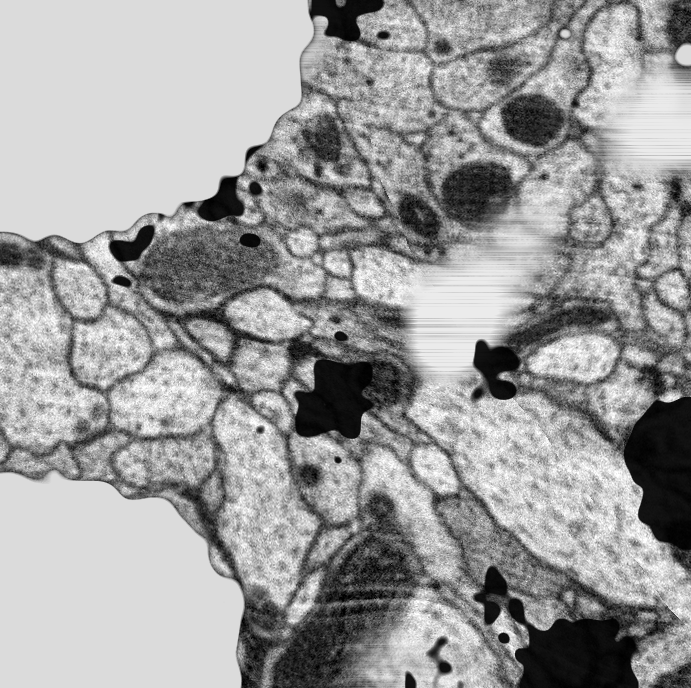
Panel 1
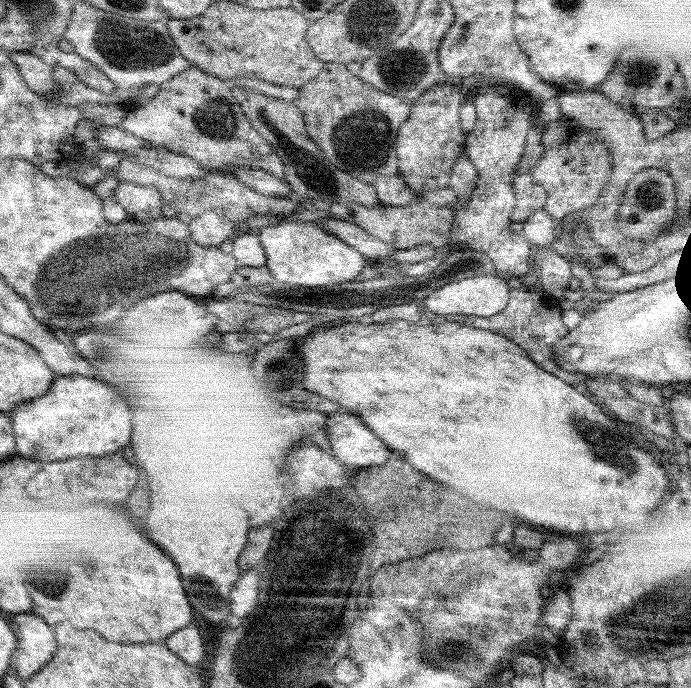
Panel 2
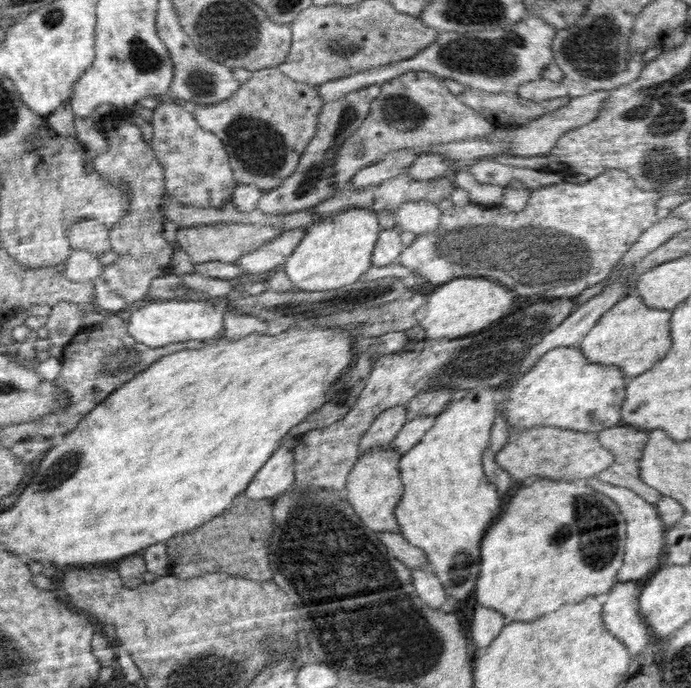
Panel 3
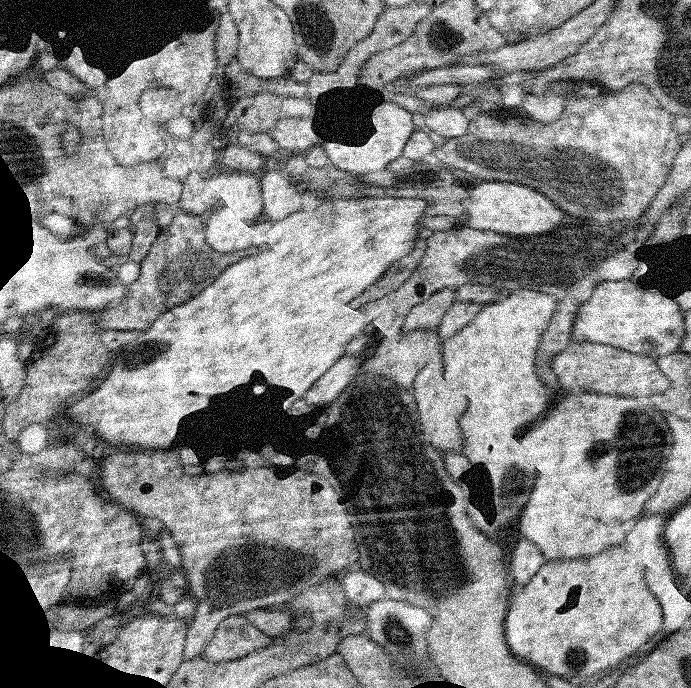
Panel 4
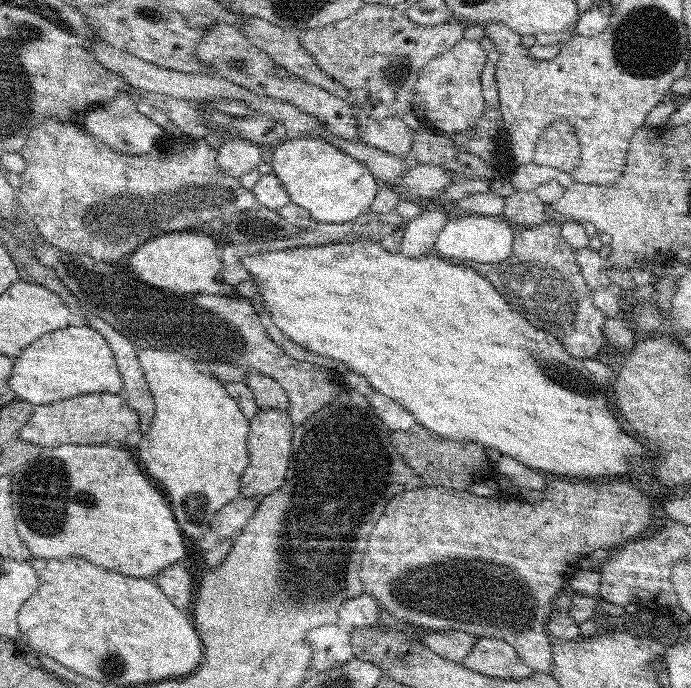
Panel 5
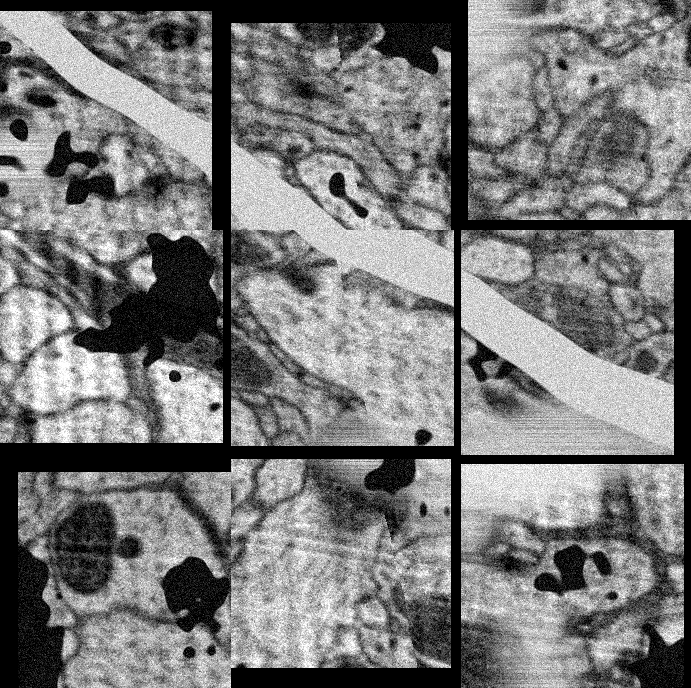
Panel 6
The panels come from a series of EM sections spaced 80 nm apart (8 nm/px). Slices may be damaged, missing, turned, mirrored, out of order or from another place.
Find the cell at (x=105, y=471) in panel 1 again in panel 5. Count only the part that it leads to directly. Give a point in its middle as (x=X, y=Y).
(x=14, y=415)

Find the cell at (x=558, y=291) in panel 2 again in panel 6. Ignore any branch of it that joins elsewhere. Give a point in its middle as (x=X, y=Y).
(x=626, y=299)

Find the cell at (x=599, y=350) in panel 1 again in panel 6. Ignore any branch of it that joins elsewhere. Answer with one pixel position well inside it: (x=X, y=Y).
(x=491, y=258)

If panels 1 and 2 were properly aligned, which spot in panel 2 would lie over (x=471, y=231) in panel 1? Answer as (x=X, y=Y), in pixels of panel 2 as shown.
(x=363, y=185)

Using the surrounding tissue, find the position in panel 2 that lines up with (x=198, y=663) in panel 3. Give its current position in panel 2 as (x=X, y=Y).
(x=458, y=636)

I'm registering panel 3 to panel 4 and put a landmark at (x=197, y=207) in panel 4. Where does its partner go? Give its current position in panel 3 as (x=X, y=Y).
(x=117, y=304)

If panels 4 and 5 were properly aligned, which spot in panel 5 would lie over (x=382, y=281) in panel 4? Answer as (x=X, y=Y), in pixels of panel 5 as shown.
(x=307, y=346)

